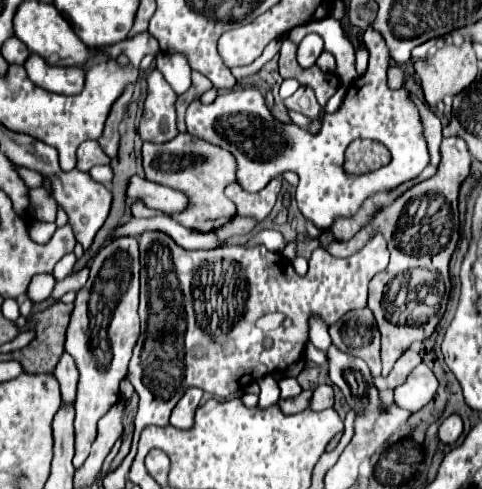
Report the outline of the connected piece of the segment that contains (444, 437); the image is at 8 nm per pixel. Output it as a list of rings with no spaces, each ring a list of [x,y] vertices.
[[[451,415],[439,425],[439,439],[441,439],[441,443],[451,445],[459,439],[461,431],[463,431],[463,421],[459,419],[459,415]]]

